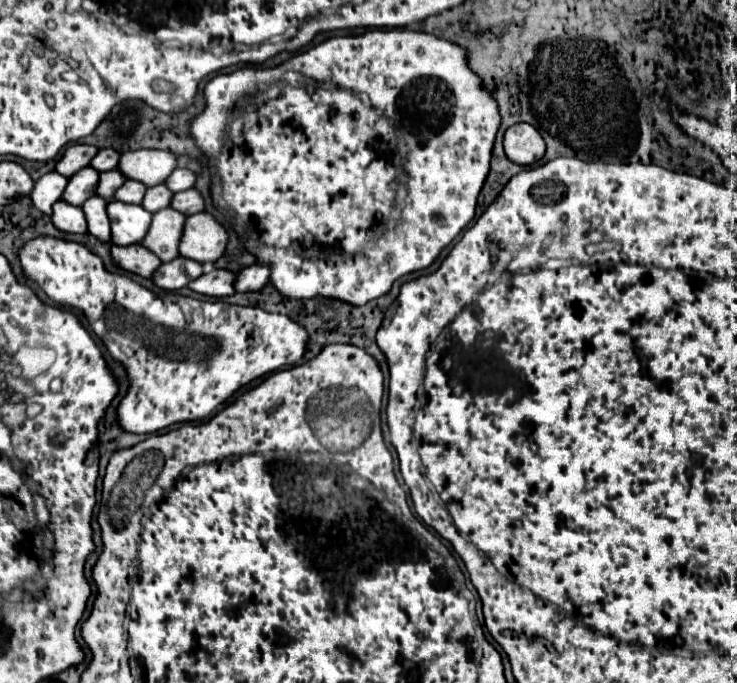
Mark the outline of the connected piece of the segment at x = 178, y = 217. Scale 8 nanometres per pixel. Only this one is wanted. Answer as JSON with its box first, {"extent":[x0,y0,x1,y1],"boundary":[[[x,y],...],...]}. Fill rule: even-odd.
{"extent":[139,208,185,262],"boundary":[[[173,208],[155,212],[145,238],[139,244],[151,250],[161,262],[175,260],[179,256],[177,246],[179,246],[179,238],[183,232],[183,224],[185,224],[185,214]]]}

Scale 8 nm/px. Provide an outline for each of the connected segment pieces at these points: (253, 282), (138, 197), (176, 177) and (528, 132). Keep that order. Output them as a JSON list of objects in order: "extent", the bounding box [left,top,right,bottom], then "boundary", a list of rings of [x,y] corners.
[{"extent":[235,264,269,292],"boundary":[[[253,264],[249,268],[243,268],[237,274],[235,280],[235,292],[255,292],[259,288],[263,288],[269,280],[269,268]]]},{"extent":[115,180,145,204],"boundary":[[[127,180],[117,192],[115,192],[115,198],[119,202],[127,202],[127,204],[141,204],[143,200],[143,194],[145,194],[145,184],[137,182],[137,180]]]},{"extent":[165,168,195,192],"boundary":[[[175,168],[175,172],[171,172],[169,178],[165,180],[165,186],[171,188],[171,192],[189,190],[193,184],[195,184],[195,174],[187,168]]]},{"extent":[505,124,545,166],"boundary":[[[515,124],[505,132],[505,154],[511,162],[531,166],[545,156],[545,140],[531,124]]]}]

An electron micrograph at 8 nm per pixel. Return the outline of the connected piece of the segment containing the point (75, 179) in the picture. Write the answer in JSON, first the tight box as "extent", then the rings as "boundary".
{"extent":[61,166,99,206],"boundary":[[[91,166],[83,168],[81,172],[77,172],[69,178],[69,184],[67,184],[61,200],[67,204],[73,204],[73,206],[81,206],[89,196],[95,196],[97,180],[99,180],[97,170],[93,170]]]}

